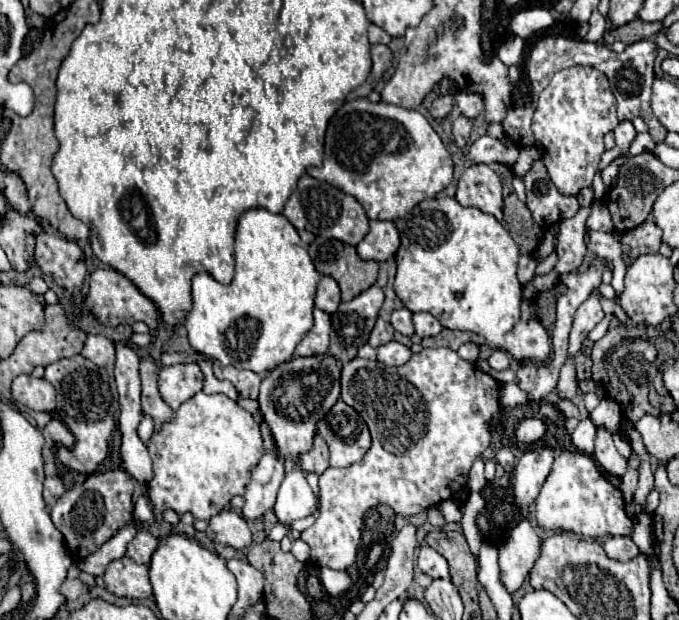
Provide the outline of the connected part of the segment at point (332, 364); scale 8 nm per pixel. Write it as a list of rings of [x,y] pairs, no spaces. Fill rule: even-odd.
[[[331,355],[317,357],[293,357],[269,371],[259,389],[259,411],[267,423],[275,441],[275,453],[283,461],[311,451],[313,437],[317,435],[317,423],[331,411],[341,397],[341,363]]]

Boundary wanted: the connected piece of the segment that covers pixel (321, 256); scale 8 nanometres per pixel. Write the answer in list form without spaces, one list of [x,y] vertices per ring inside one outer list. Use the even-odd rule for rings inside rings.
[[[317,237],[309,245],[309,255],[321,275],[331,275],[341,289],[341,299],[351,301],[377,281],[377,263],[363,261],[357,249],[337,239]]]

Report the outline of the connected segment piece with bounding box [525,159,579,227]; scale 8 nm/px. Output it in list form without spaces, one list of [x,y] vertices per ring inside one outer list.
[[[537,159],[531,171],[525,175],[525,191],[527,191],[527,207],[533,213],[535,223],[539,223],[541,227],[549,227],[557,219],[569,219],[579,209],[577,197],[559,195],[541,159]]]

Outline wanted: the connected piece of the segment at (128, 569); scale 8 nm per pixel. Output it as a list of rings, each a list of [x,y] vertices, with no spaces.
[[[127,557],[113,561],[107,567],[103,575],[103,583],[105,583],[105,589],[117,597],[129,597],[129,599],[151,597],[149,567],[139,565]]]

